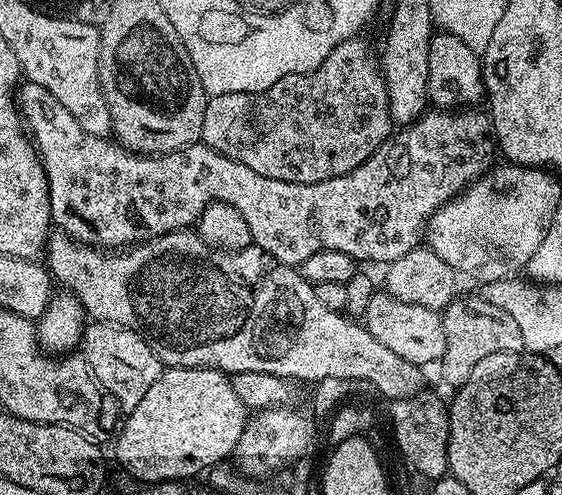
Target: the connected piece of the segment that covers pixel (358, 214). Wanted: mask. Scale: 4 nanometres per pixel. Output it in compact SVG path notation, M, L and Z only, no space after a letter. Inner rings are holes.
M24 82L19 85L18 107L26 125L26 131L32 143L35 144L36 153L39 154L44 167L46 182L50 190L50 210L52 211L53 225L59 231L65 232L67 236L71 236L73 240L78 241L79 244L91 244L94 248L105 250L123 250L134 244L142 244L145 240L153 240L155 236L191 229L202 214L202 210L206 210L206 206L210 206L214 202L226 202L230 206L234 206L234 210L241 212L242 218L246 218L246 226L250 226L253 245L266 250L266 254L270 254L275 260L283 264L303 266L306 258L310 258L310 254L318 254L318 250L342 250L342 254L350 254L350 258L354 258L357 262L373 260L374 263L380 264L379 266L387 266L393 264L398 258L402 258L402 254L410 254L410 250L421 247L422 237L425 235L430 217L447 200L464 191L475 180L480 179L494 164L494 159L492 160L492 148L494 152L492 121L489 113L484 110L481 110L481 112L476 112L480 110L425 111L424 115L419 116L415 122L401 127L373 156L366 158L366 162L362 162L362 166L329 180L314 180L311 184L299 184L298 182L282 182L278 178L266 178L258 170L250 170L250 166L246 166L242 162L234 162L234 158L226 158L212 148L207 148L202 142L179 148L176 152L165 152L158 156L141 156L139 152L129 152L128 149L120 147L111 139L86 134L86 130L82 130L82 126L78 126L76 119L49 92L42 90L42 86L37 84Z

